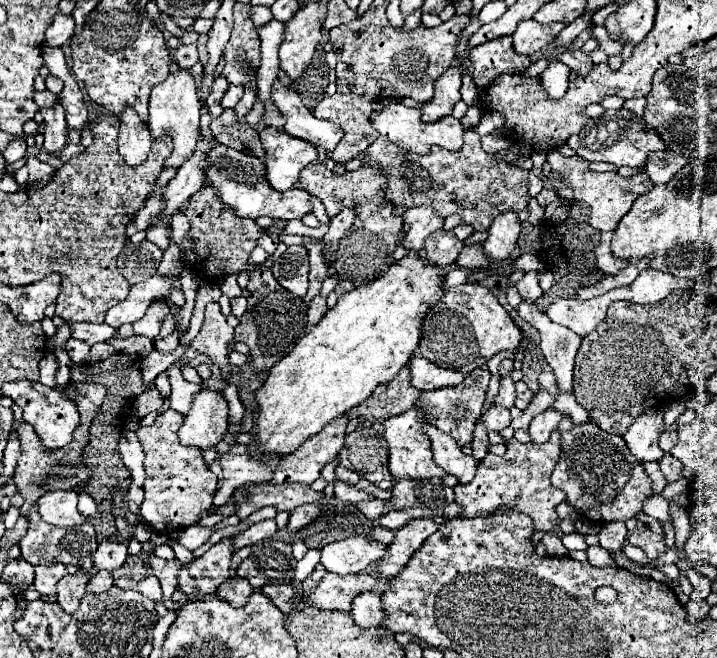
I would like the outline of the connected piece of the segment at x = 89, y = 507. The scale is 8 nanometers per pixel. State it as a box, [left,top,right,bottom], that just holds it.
[78,493,101,518]

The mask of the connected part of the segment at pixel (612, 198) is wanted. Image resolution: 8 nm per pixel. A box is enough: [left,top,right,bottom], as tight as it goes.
[546,150,654,230]

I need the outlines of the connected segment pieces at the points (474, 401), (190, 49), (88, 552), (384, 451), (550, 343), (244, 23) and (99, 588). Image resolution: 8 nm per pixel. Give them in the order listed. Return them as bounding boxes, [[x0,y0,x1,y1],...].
[[414,368,492,448],[176,46,198,68],[20,506,96,568],[338,428,393,490],[516,300,582,392],[224,4,260,86],[88,570,114,594]]

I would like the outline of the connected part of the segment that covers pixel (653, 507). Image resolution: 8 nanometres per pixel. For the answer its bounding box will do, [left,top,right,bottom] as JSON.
[644,494,670,522]

